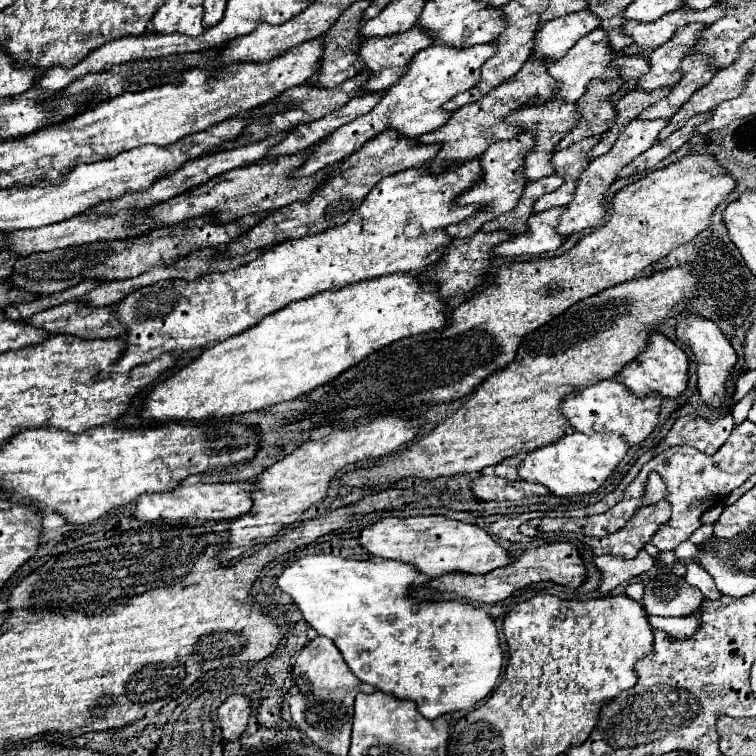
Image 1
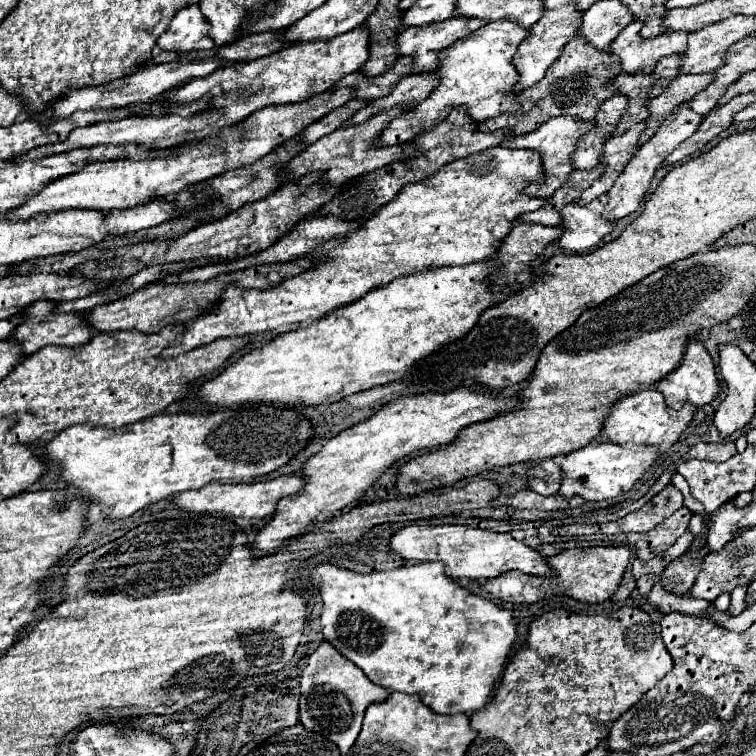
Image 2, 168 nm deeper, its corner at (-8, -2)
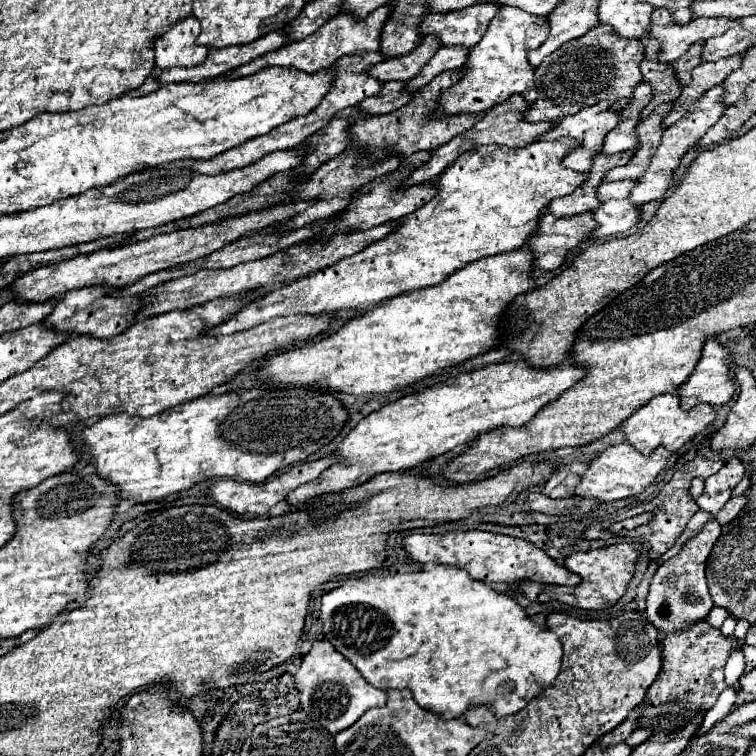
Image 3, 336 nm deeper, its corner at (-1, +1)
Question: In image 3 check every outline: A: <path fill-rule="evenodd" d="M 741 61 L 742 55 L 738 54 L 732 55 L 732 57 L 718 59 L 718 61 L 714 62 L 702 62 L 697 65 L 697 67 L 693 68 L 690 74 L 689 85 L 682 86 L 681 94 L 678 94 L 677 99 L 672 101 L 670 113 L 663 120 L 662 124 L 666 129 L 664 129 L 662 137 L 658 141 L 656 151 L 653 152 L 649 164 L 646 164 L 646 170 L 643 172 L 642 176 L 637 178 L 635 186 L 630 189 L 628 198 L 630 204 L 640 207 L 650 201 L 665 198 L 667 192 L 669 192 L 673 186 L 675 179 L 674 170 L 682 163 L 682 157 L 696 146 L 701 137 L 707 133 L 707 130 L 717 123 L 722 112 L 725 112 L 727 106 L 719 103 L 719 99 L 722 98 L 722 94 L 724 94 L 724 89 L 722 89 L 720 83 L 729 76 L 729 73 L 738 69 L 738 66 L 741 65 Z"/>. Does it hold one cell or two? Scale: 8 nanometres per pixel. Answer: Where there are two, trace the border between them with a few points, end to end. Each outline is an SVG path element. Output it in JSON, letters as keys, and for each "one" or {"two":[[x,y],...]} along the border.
{"A":{"two":[[719,84],[709,88],[700,97],[691,102],[686,111],[675,122],[665,127]]}}

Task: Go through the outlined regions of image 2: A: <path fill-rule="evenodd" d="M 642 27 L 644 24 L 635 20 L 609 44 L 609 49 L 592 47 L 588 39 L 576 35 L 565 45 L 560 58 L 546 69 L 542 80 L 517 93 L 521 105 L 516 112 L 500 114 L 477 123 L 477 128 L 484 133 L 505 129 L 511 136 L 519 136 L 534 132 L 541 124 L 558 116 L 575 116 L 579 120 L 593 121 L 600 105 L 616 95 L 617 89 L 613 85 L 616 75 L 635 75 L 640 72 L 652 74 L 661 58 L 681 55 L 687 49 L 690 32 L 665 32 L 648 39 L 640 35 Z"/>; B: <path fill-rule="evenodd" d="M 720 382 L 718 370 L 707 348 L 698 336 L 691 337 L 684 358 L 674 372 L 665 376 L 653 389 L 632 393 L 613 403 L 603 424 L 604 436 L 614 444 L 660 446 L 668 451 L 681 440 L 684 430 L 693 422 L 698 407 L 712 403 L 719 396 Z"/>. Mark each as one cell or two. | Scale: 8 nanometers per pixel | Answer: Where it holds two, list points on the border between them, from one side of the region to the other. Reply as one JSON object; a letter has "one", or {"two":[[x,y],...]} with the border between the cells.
{"A":{"two":[[609,49],[609,52],[616,57],[617,67],[622,73]]},"B":{"two":[[653,389],[657,389],[673,409],[679,408],[685,402],[691,402],[697,407]]}}

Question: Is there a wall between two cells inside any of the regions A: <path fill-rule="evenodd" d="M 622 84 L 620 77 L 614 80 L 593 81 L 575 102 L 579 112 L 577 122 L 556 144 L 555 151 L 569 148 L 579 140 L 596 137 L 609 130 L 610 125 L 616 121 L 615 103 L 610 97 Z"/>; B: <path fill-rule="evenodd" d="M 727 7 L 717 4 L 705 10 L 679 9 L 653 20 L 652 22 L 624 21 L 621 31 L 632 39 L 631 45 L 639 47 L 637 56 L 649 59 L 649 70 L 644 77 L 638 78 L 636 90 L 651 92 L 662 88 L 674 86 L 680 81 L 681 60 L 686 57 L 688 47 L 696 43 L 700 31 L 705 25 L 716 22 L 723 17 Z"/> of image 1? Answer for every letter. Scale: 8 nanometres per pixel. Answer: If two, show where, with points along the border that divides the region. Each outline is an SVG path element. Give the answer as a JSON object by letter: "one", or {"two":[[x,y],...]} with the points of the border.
{"A":"one","B":{"two":[[704,25],[693,22],[680,27],[668,39],[657,46],[649,54],[649,58]]}}

